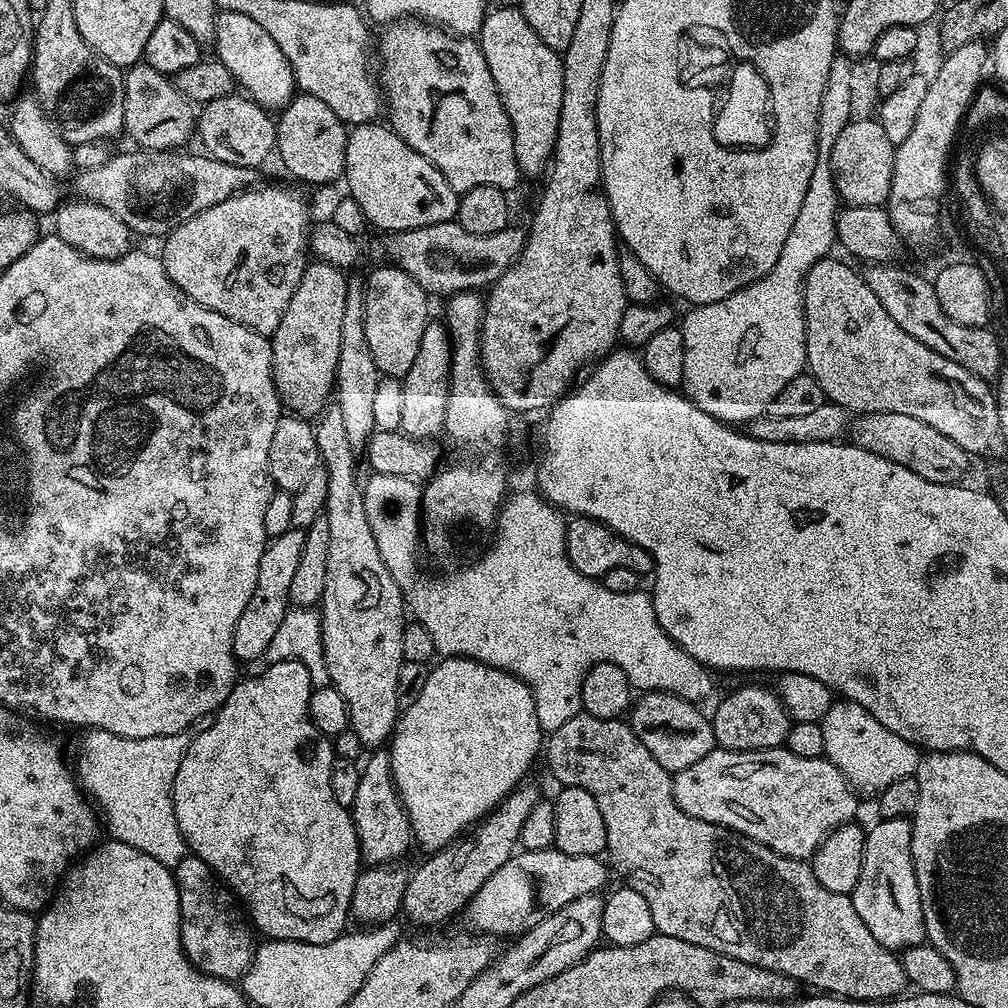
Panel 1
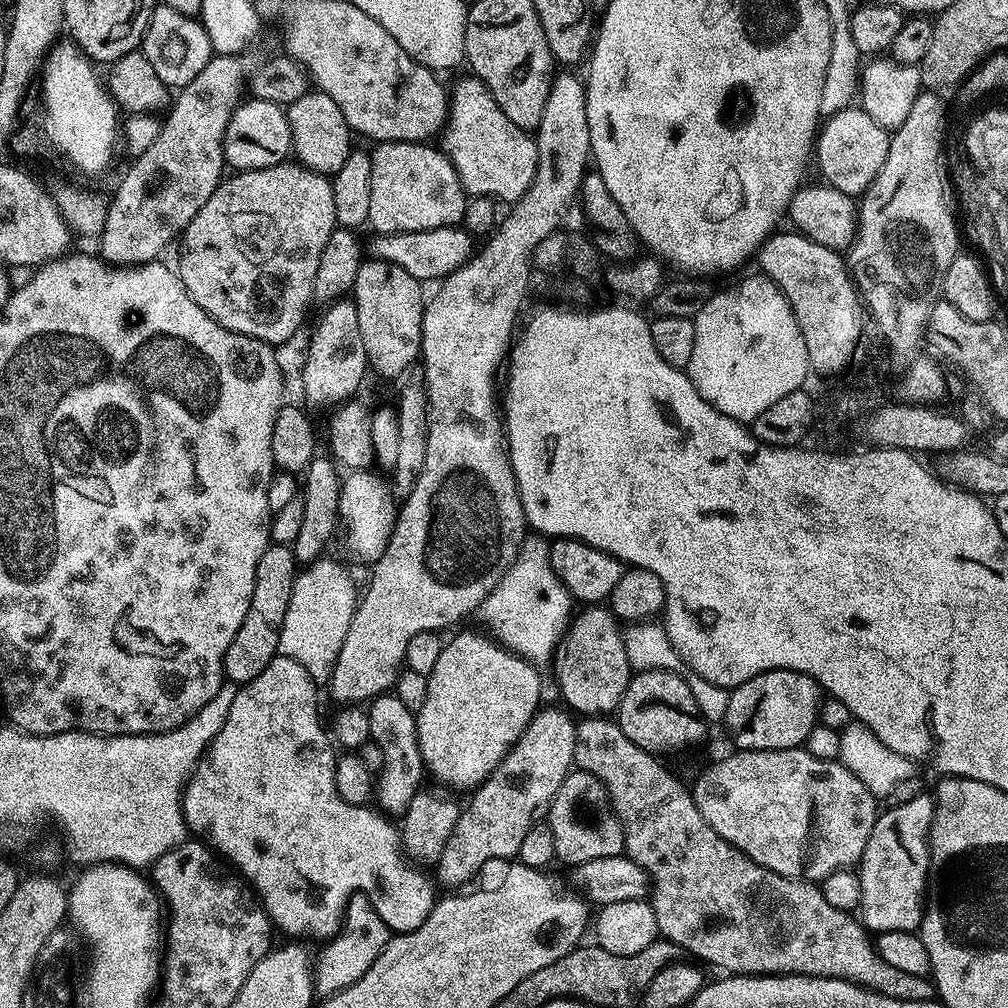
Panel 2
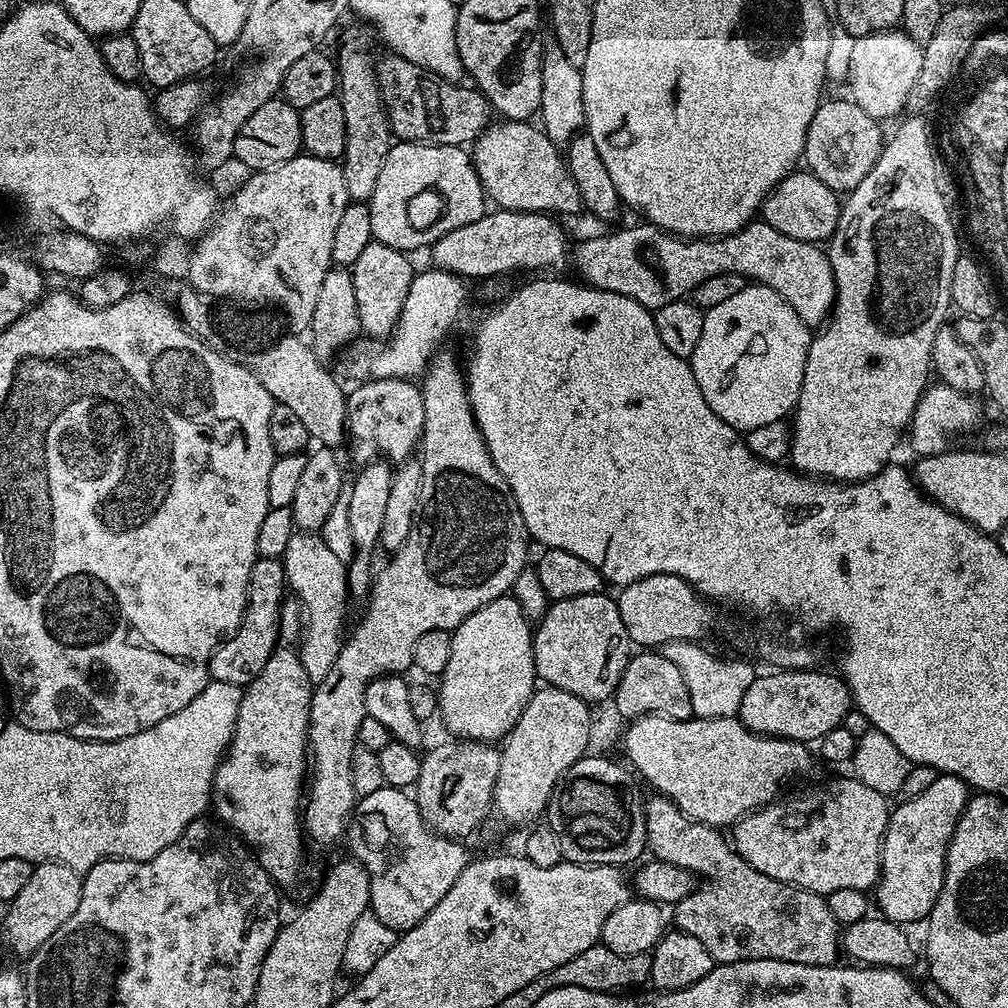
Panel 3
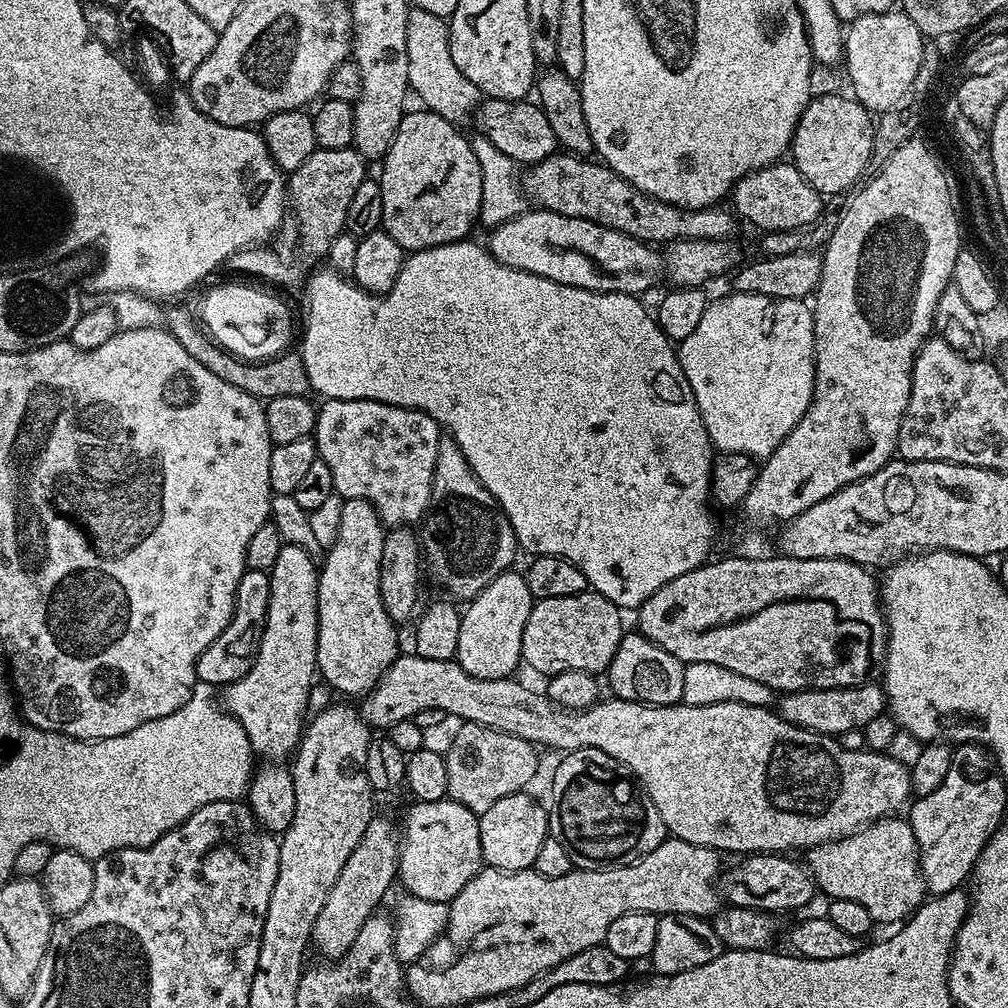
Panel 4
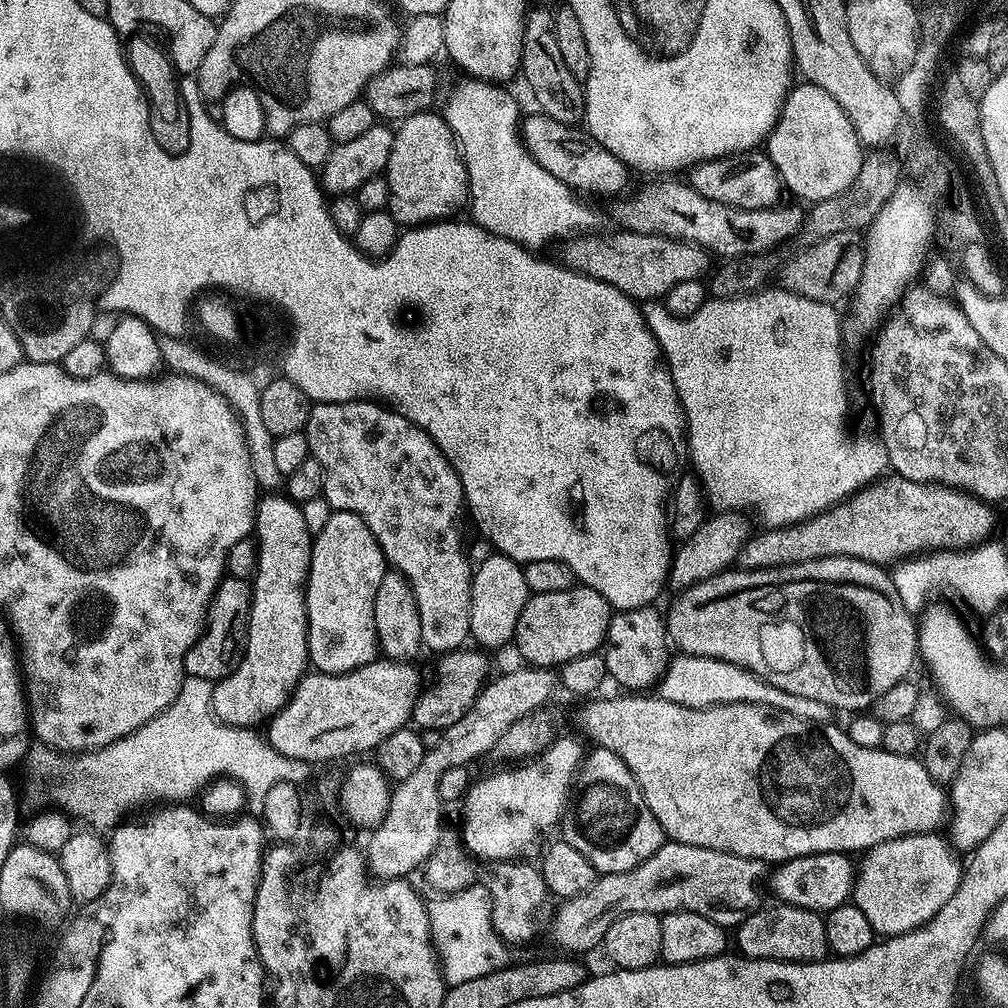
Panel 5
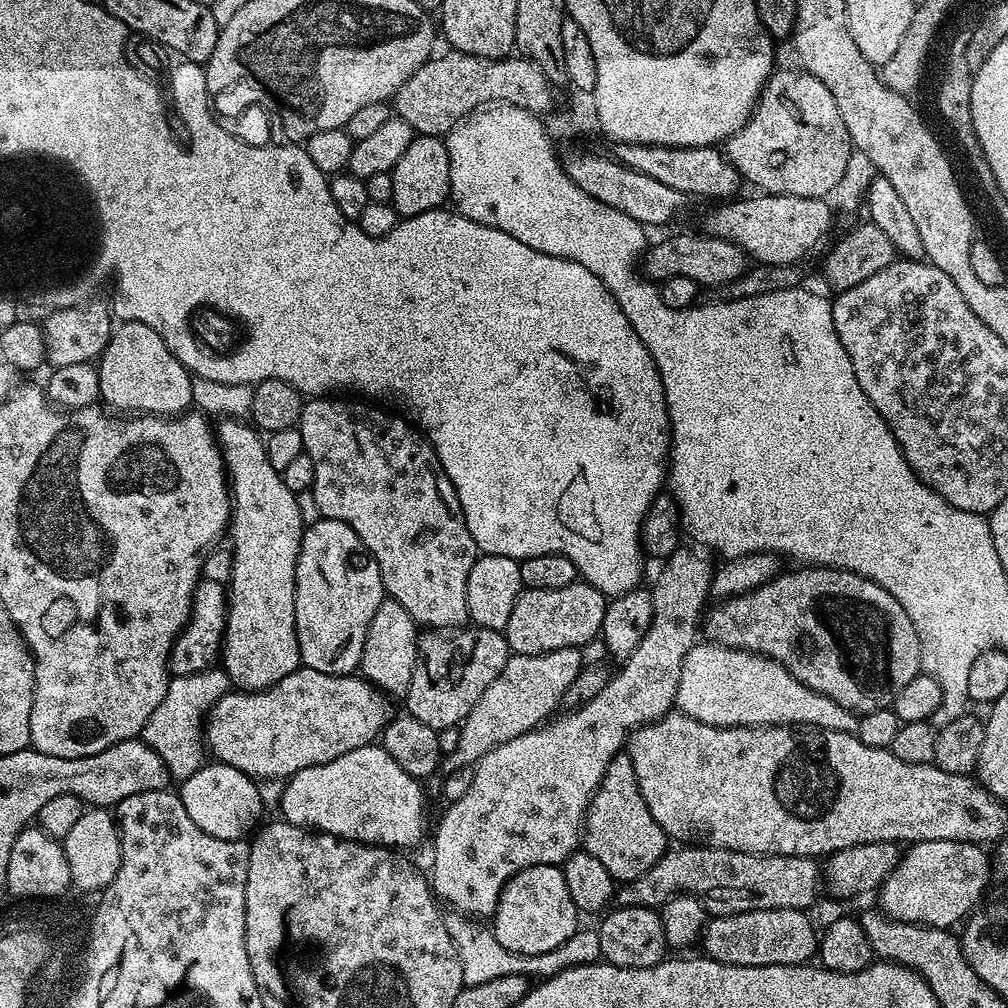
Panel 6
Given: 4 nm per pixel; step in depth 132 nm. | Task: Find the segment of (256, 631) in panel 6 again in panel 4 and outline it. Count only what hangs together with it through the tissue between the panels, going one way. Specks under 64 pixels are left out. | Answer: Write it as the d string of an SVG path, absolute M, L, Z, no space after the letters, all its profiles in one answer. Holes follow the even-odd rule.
M285 544L282 550L278 550L278 559L274 562L271 572L268 573L270 578L270 602L266 610L266 622L262 630L262 638L260 639L260 649L254 658L254 662L250 666L250 670L245 674L242 679L233 684L227 685L223 689L224 700L222 704L231 715L235 716L237 722L242 726L242 730L246 730L246 734L250 738L250 746L253 753L257 757L260 756L264 760L284 760L287 761L289 757L295 753L296 745L300 743L301 735L306 727L306 715L304 711L308 708L308 695L312 692L312 679L315 681L318 676L318 669L316 667L316 651L318 650L318 582L320 581L320 574L318 571L318 564L315 560L313 553L302 550L302 546L294 546L293 544Z

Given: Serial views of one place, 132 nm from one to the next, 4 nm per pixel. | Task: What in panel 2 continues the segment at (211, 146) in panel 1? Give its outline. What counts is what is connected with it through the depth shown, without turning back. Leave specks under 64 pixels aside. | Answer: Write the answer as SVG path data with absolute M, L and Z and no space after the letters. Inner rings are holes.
M248 98L236 107L224 135L224 163L229 169L269 168L285 163L291 152L288 114L281 105Z

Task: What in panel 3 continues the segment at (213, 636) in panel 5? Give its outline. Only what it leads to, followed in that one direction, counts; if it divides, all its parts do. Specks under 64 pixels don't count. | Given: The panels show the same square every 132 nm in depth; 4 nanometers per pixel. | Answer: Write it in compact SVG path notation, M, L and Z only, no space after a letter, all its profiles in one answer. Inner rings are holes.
M261 556L254 562L250 570L250 582L248 583L248 601L242 622L238 630L229 636L224 643L212 651L212 657L208 663L208 674L213 681L220 684L229 684L237 690L243 689L258 674L266 662L276 652L280 639L280 611L286 599L286 585L288 579L284 573L284 562L280 558L266 558Z

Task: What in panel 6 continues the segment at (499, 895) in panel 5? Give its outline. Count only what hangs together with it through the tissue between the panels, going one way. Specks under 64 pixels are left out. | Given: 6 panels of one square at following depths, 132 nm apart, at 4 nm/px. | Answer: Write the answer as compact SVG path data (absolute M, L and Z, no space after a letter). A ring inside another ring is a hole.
M555 864L524 867L508 879L490 920L495 938L516 956L549 953L579 931L580 913L567 889L563 869Z

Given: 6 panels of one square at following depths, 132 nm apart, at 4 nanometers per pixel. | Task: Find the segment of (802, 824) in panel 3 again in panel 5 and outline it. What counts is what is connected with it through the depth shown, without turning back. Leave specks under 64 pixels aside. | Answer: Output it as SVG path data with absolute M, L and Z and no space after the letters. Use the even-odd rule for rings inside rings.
M923 832L913 836L894 838L890 842L882 842L878 846L868 849L863 853L861 864L855 873L855 884L852 886L851 903L866 914L870 926L876 931L877 937L887 938L906 934L934 918L946 902L958 890L962 875L961 861L956 861L957 853L950 847L949 841L936 832Z

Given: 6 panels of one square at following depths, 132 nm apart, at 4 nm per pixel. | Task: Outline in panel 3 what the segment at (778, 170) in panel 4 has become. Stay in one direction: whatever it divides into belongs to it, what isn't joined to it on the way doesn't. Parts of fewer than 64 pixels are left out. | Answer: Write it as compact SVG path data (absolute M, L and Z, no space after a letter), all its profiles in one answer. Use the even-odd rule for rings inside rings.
M796 170L764 200L761 215L764 222L774 226L782 234L799 241L825 243L836 232L842 204L839 195L832 188L806 170Z

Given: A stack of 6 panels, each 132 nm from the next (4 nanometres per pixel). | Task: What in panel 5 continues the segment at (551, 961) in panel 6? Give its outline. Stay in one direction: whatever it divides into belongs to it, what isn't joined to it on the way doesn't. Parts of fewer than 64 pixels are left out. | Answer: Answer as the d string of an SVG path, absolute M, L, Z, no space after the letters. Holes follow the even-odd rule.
M476 884L463 888L461 892L436 894L433 897L426 904L428 926L432 931L432 946L445 985L470 982L470 978L482 978L486 973L509 963L509 947L492 925L492 900L486 886Z

